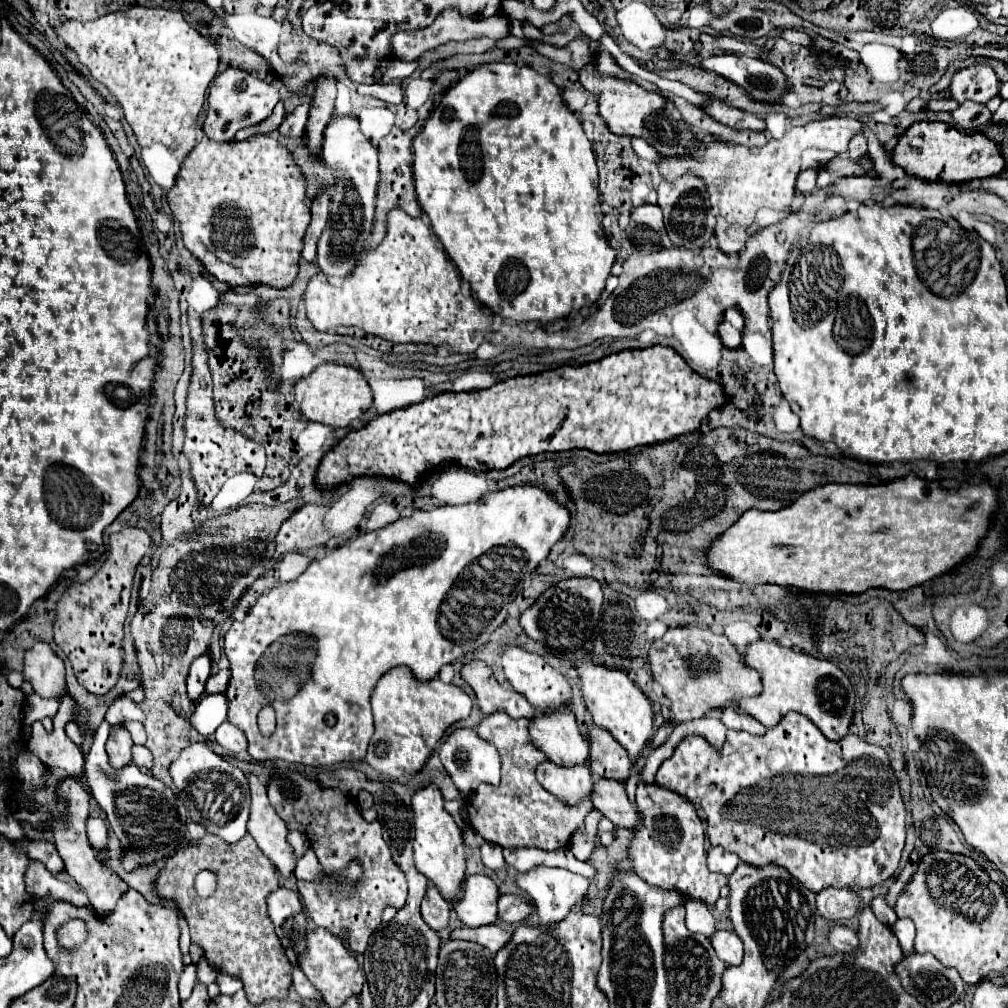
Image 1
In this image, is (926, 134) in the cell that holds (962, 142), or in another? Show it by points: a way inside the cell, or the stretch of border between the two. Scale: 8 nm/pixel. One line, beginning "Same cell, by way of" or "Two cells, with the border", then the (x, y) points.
Same cell, by way of (944, 137)

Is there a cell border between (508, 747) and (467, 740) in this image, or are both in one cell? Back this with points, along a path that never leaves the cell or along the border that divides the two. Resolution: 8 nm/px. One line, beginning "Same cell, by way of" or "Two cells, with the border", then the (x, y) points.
Two cells, with the border (491, 785), (498, 785), (500, 782), (500, 771), (502, 771), (501, 757), (497, 747), (491, 744), (491, 742), (483, 740), (477, 734), (475, 728)

